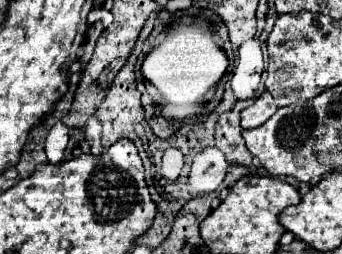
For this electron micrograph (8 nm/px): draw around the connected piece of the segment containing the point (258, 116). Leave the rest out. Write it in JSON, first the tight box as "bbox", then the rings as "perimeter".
{"bbox":[242,91,278,129],"perimeter":[[[264,91],[252,105],[248,105],[242,111],[242,127],[244,129],[258,127],[264,121],[268,121],[276,111],[278,111],[278,105],[274,103],[274,97],[268,91]]]}

